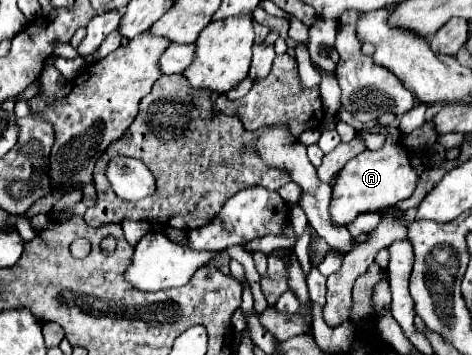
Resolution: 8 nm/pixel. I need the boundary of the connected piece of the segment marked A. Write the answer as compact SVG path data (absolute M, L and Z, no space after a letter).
M391 129L391 135L387 137L385 145L379 151L365 149L335 175L333 197L329 207L333 225L345 227L363 213L393 207L399 201L411 197L419 175L409 167L409 151L405 147L397 147L399 141L401 141L401 133L397 129Z

